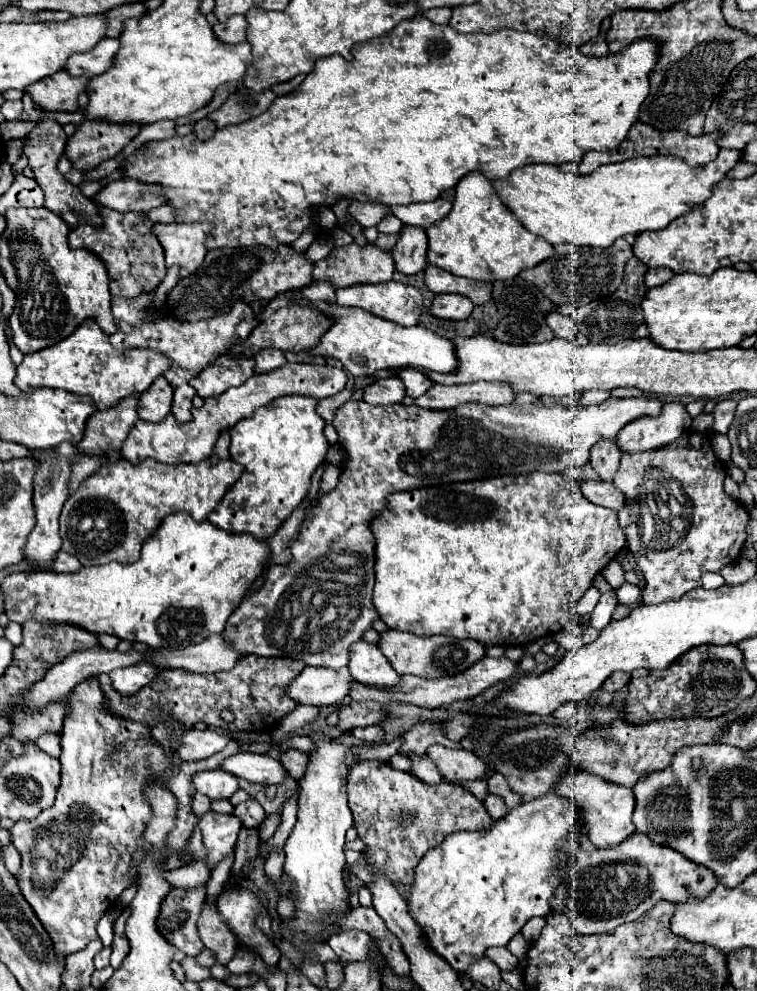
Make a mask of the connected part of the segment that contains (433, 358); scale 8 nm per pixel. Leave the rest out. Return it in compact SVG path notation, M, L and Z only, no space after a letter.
M322 306L326 316L332 320L330 330L322 336L320 346L312 350L314 356L336 358L342 366L356 378L356 376L372 376L376 370L382 368L426 368L434 372L452 372L456 368L456 354L454 344L446 338L436 336L422 326L400 326L396 322L382 320L366 310L360 308L342 308L342 306Z

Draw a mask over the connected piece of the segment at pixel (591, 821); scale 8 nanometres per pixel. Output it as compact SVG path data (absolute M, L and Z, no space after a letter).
M578 766L578 770L568 770L566 776L562 778L562 784L558 782L558 786L554 786L552 792L562 798L568 798L574 804L574 810L578 810L578 818L582 822L582 830L596 848L616 846L618 842L626 840L636 832L632 824L634 812L632 788L614 786L612 782L606 782L604 778L590 774L588 770L582 770L582 766Z

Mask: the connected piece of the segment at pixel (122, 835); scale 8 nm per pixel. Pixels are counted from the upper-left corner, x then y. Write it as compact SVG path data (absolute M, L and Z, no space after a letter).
M88 678L84 682L80 682L68 696L70 700L70 714L64 720L64 730L62 730L62 754L60 754L60 762L62 762L62 784L58 788L56 794L56 802L50 810L42 812L38 818L30 820L30 822L16 822L10 830L12 834L12 844L18 848L20 856L22 856L22 868L16 874L18 880L18 888L22 892L22 896L26 898L26 902L32 906L36 918L42 922L42 926L46 928L46 932L50 934L52 942L54 942L54 954L58 956L68 956L74 954L82 948L86 948L86 944L96 936L96 924L98 920L108 912L110 906L116 904L118 896L134 884L134 878L130 878L130 874L134 874L134 870L130 870L130 862L134 858L134 850L138 850L138 846L142 846L142 842L138 842L138 834L142 834L142 830L146 830L146 822L150 820L150 804L146 802L144 790L146 790L146 774L150 774L150 770L154 770L154 774L162 774L162 770L166 770L166 756L164 750L158 746L158 742L150 742L150 728L146 728L144 724L138 722L128 722L122 718L112 716L106 706L104 706L104 694L100 690L100 684L96 678Z

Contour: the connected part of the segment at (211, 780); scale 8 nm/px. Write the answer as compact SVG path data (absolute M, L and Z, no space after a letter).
M206 770L206 772L196 772L194 774L194 786L200 794L208 796L210 800L220 800L220 798L230 798L240 786L238 778L226 770Z

